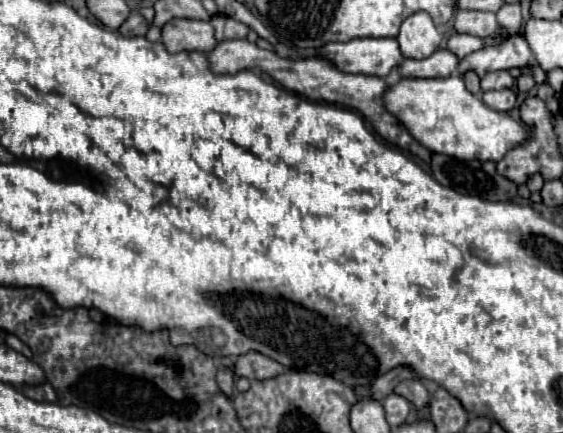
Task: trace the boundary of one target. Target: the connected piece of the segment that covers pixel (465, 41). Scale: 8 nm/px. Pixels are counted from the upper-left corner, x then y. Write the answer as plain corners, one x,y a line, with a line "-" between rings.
454,33
450,39
448,39
448,49
462,61
466,55
482,49
484,43
480,37
474,37
474,35
460,35
460,33

